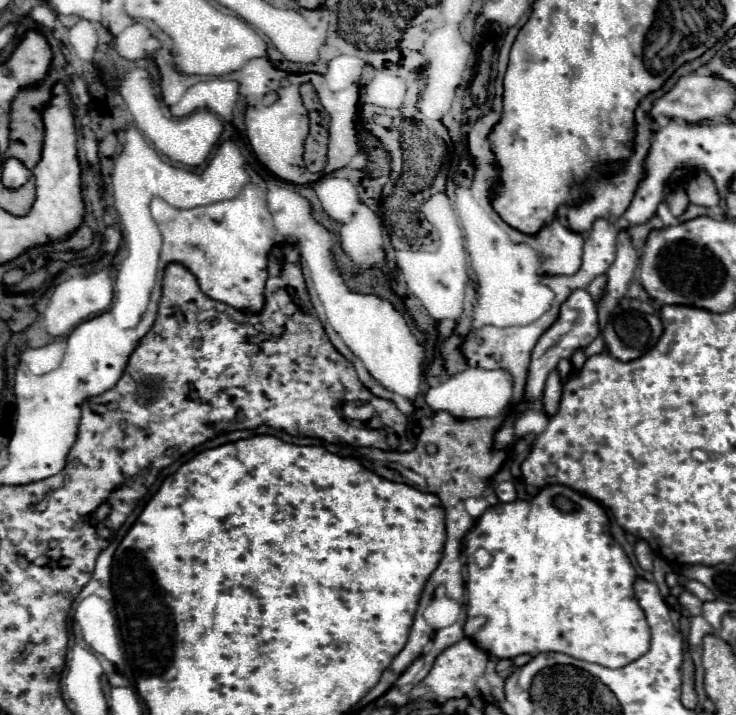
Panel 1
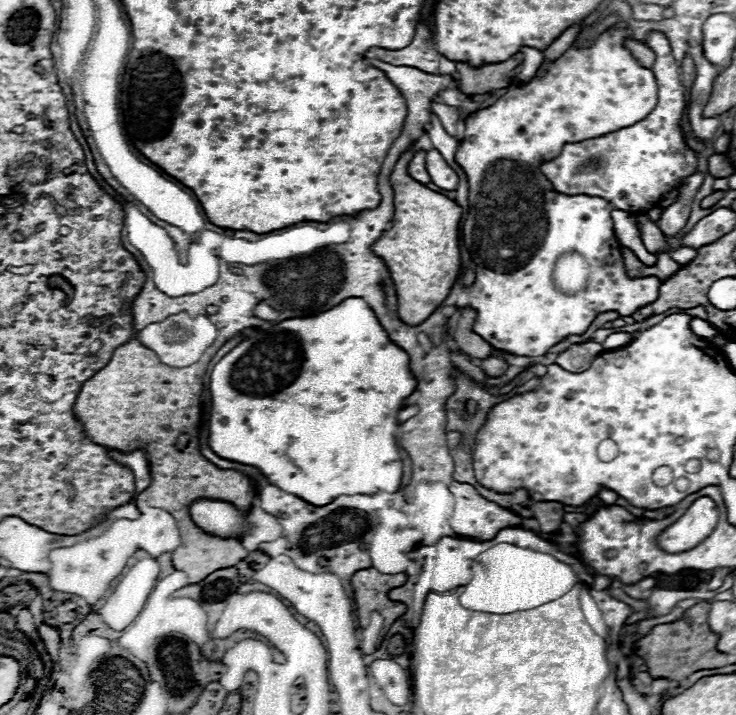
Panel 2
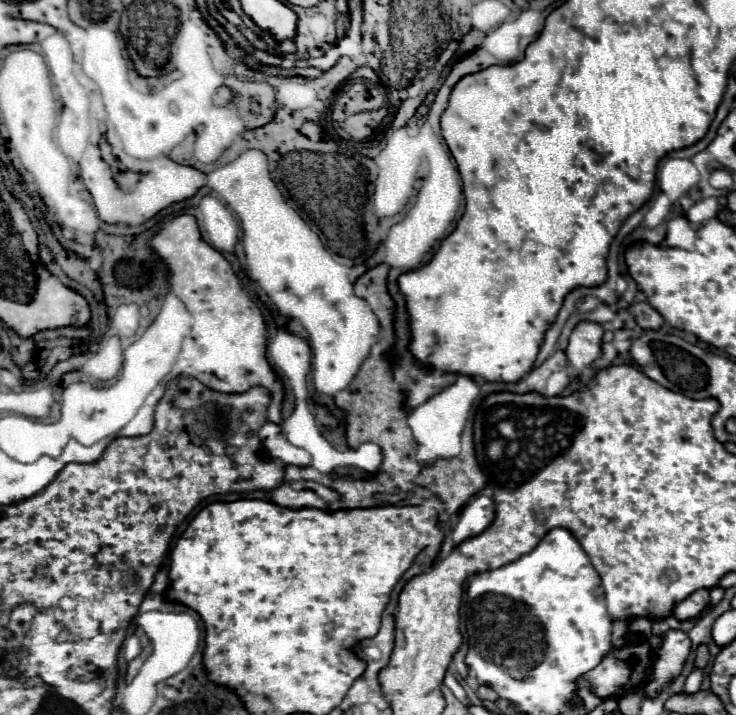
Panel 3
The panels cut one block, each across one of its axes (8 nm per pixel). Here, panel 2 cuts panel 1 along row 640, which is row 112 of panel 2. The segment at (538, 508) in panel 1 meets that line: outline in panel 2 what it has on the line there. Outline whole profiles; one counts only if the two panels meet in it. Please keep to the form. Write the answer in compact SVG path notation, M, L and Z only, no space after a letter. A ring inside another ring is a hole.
M622 28L622 30L606 30L604 34L600 34L600 38L590 46L590 48L582 48L582 50L576 50L576 48L568 48L558 60L554 60L546 74L542 78L534 76L526 86L508 86L508 92L492 106L484 108L484 110L478 110L478 112L472 112L468 118L466 118L466 138L460 142L458 146L458 152L456 152L456 162L462 166L462 170L466 172L466 178L468 178L468 184L470 184L470 210L468 210L468 216L466 216L466 224L464 224L464 236L466 236L466 244L468 244L468 250L472 254L472 260L476 262L476 266L480 268L488 268L490 272L476 272L476 280L472 286L466 286L464 292L468 292L470 296L470 306L476 310L476 322L474 322L474 330L476 334L480 334L486 342L492 342L494 348L498 350L504 350L508 354L516 354L516 356L544 356L552 346L556 346L558 342L566 340L568 336L578 336L578 334L584 334L586 328L592 324L592 320L602 314L602 312L618 312L620 316L632 316L640 306L644 306L644 302L654 302L656 300L656 294L658 294L658 288L660 288L660 280L656 276L646 276L644 278L630 278L626 274L626 268L624 268L624 260L622 260L622 254L620 254L620 242L616 240L614 236L614 228L612 228L612 218L610 218L610 212L614 210L614 206L606 200L600 198L600 202L592 202L592 196L566 196L566 194L560 194L552 188L552 184L544 178L544 174L540 172L540 162L544 158L554 158L556 154L560 154L562 146L568 144L568 142L580 142L580 140L588 140L588 138L596 138L600 134L610 134L610 132L616 132L624 126L632 126L640 120L644 120L656 106L656 100L658 100L658 88L656 88L656 78L650 70L642 68L632 56L630 52L624 48L624 40L626 38L632 38L630 30L628 28ZM564 252L580 252L582 256L586 256L586 260L590 262L590 282L588 282L588 290L578 294L578 296L564 296L562 292L558 292L552 284L552 268L554 268L554 262L560 254Z

